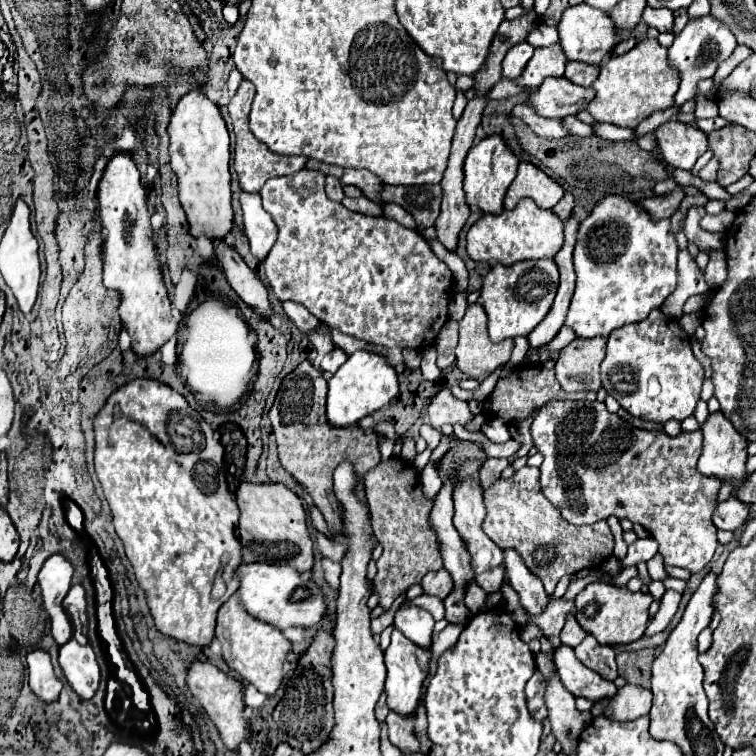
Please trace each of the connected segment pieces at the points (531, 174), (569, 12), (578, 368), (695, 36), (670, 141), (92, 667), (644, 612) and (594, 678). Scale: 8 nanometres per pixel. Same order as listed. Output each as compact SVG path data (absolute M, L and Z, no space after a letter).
M521 162L519 172L507 190L505 208L513 210L521 198L531 198L539 208L551 210L563 198L563 194L565 190L543 170L531 162Z
M579 4L579 6L567 8L563 12L563 18L557 28L559 28L559 38L561 38L559 44L563 46L567 60L601 66L601 60L605 56L609 56L617 44L617 32L615 32L615 26L613 26L613 20L609 18L609 14L603 10L597 10L589 4Z
M575 338L569 346L565 346L557 358L555 374L563 390L593 390L601 388L601 362L605 358L607 338Z
M711 14L689 20L687 26L675 36L673 46L669 48L669 62L681 74L681 86L679 86L679 92L675 94L675 106L681 106L687 100L695 98L697 82L703 78L713 78L719 62L729 58L733 50L735 50L735 36L721 20L711 18Z
M669 120L655 130L663 160L681 170L693 170L697 158L707 150L707 136L689 124Z
M67 642L59 648L59 664L67 682L83 700L95 696L101 674L93 648L79 646L77 642Z
M605 582L589 584L577 598L575 618L583 630L593 634L599 644L617 644L617 642L635 642L643 636L649 622L649 604L653 602L651 594L631 592L627 588L617 588Z
M561 646L555 652L555 664L563 686L573 696L583 696L587 700L605 700L617 692L617 686L613 682L583 666L569 646Z

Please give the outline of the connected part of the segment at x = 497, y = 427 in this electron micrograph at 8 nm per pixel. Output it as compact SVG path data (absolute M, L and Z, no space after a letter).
M501 418L487 420L487 422L481 426L481 432L483 432L491 442L507 442L507 440L511 440L511 436L509 436L509 432L507 432L507 424L505 424L505 420L501 420Z

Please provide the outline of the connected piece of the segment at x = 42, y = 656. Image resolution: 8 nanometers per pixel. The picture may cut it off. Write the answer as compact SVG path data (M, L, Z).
M41 648L29 652L27 654L27 664L29 664L29 686L31 686L31 690L43 702L57 700L59 692L61 692L61 682L53 672L49 652L45 652Z

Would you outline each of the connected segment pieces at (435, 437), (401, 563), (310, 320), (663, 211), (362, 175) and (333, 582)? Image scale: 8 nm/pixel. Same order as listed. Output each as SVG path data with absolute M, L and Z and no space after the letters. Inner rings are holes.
M423 424L423 426L421 426L421 436L425 438L427 448L429 448L429 450L435 450L435 448L439 446L443 434L441 434L441 430L437 430L437 428L429 426L429 424Z
M399 456L383 460L373 470L369 470L363 484L373 514L373 532L383 546L383 554L377 560L379 572L373 588L381 596L379 606L387 610L399 594L409 590L409 586L421 584L421 578L427 572L443 568L437 534L429 530L429 510L433 508L433 500L423 494L421 474L413 468L411 462Z
M283 302L283 310L285 310L285 314L293 320L293 324L295 324L301 332L305 332L305 334L315 332L315 330L319 330L319 326L321 326L321 322L319 322L305 306L301 306L301 304Z
M679 186L675 188L673 192L665 194L665 196L651 196L651 198L645 198L641 200L641 206L657 220L657 218L671 218L679 206L681 206L681 200L685 198L685 190Z
M347 168L345 174L341 176L341 184L351 184L351 186L357 186L365 198L369 198L371 202L377 202L383 206L381 202L381 190L383 190L383 182L373 176L369 170L353 170L353 168Z
M328 558L322 559L322 568L324 570L324 576L330 587L338 590L340 585L340 575L342 572L341 565L333 562Z

